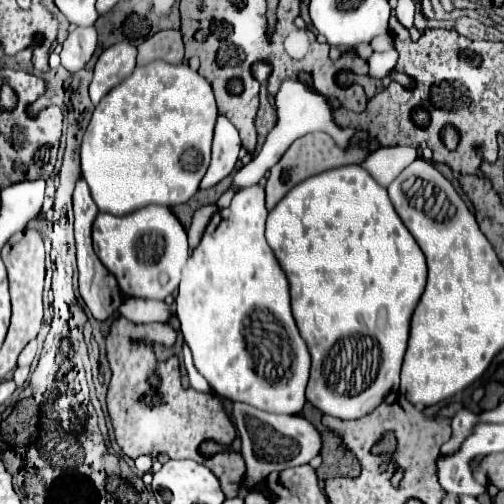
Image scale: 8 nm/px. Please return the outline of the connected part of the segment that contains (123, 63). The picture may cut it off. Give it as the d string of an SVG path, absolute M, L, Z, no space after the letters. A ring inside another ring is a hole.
M119 42L103 50L97 58L93 80L89 86L89 96L97 104L111 88L115 88L123 78L127 78L135 68L137 48L129 42Z

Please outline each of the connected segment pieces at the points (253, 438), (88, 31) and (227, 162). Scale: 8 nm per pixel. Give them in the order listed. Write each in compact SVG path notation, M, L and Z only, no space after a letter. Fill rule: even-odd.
M241 402L233 404L231 416L233 416L237 432L243 440L241 454L247 464L247 474L245 474L243 486L247 490L251 490L259 482L263 482L271 472L281 472L291 466L309 464L323 448L323 438L321 438L319 430L303 416L269 414L269 412L261 412L257 408L253 408L249 404L241 404ZM259 424L261 424L261 434L257 434Z
M77 26L67 40L63 42L61 50L61 66L69 72L81 70L93 56L98 43L98 35L93 26Z
M219 113L213 136L213 158L207 174L201 180L201 188L211 188L233 172L242 147L239 134L232 123Z

